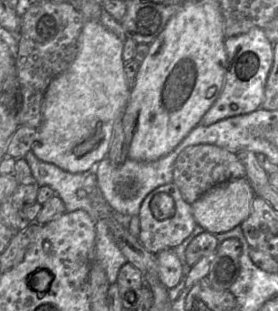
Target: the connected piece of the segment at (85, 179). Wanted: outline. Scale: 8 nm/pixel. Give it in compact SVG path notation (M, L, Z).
M32 150L27 152L24 159L31 169L34 182L40 187L51 187L63 201L66 212L84 210L96 224L96 210L87 194L98 185L95 168L83 173L71 173L52 163L41 161Z

